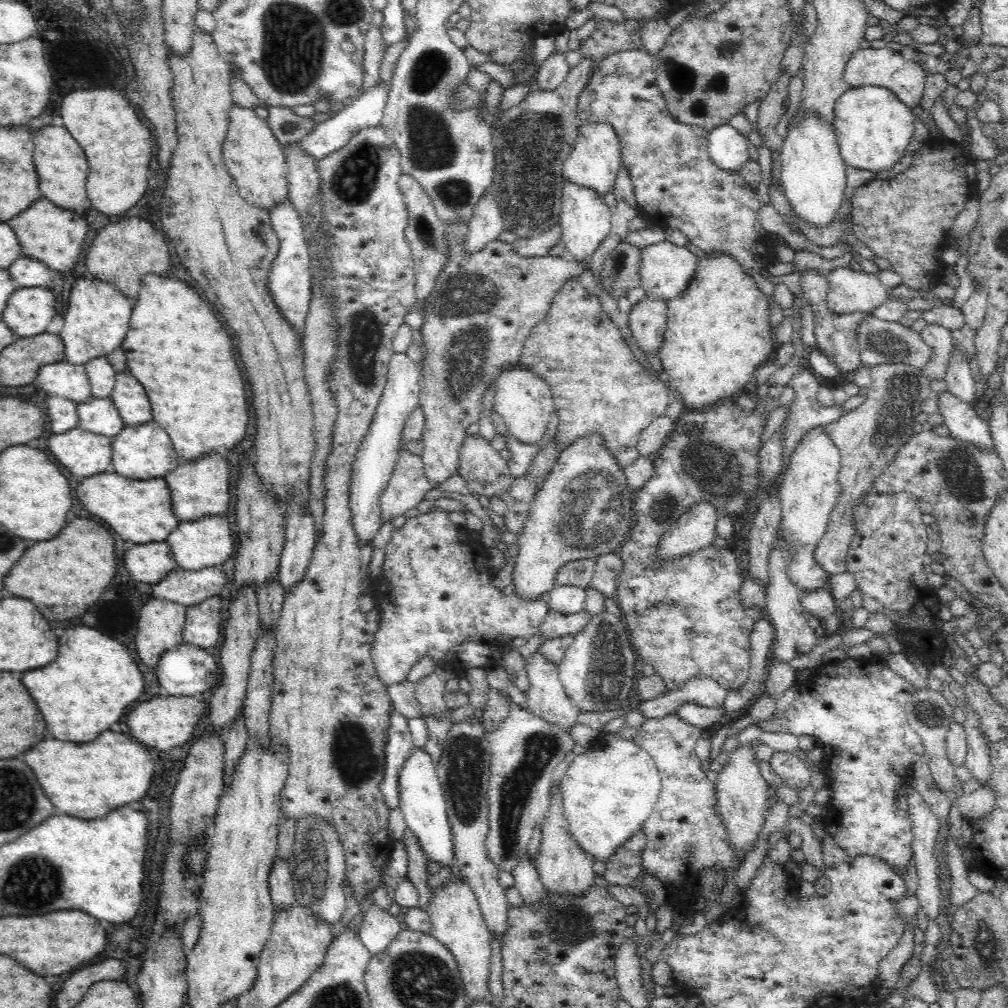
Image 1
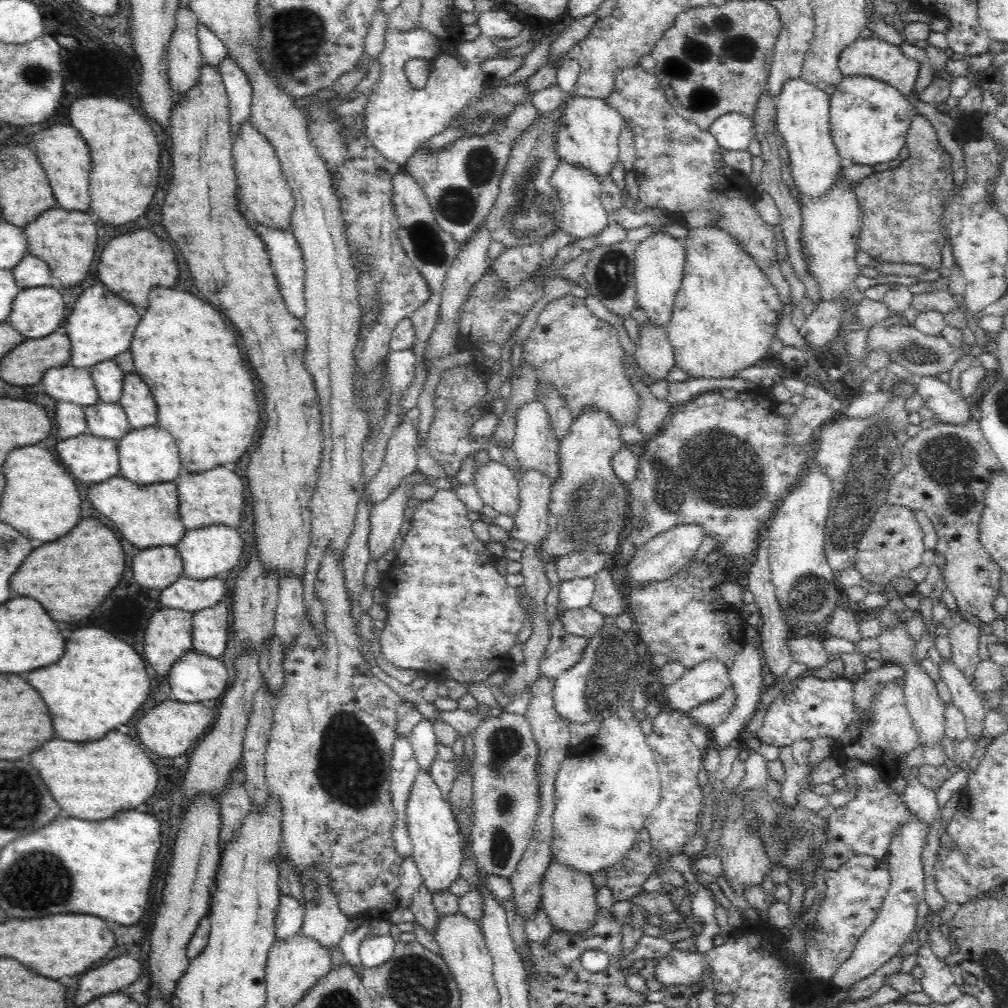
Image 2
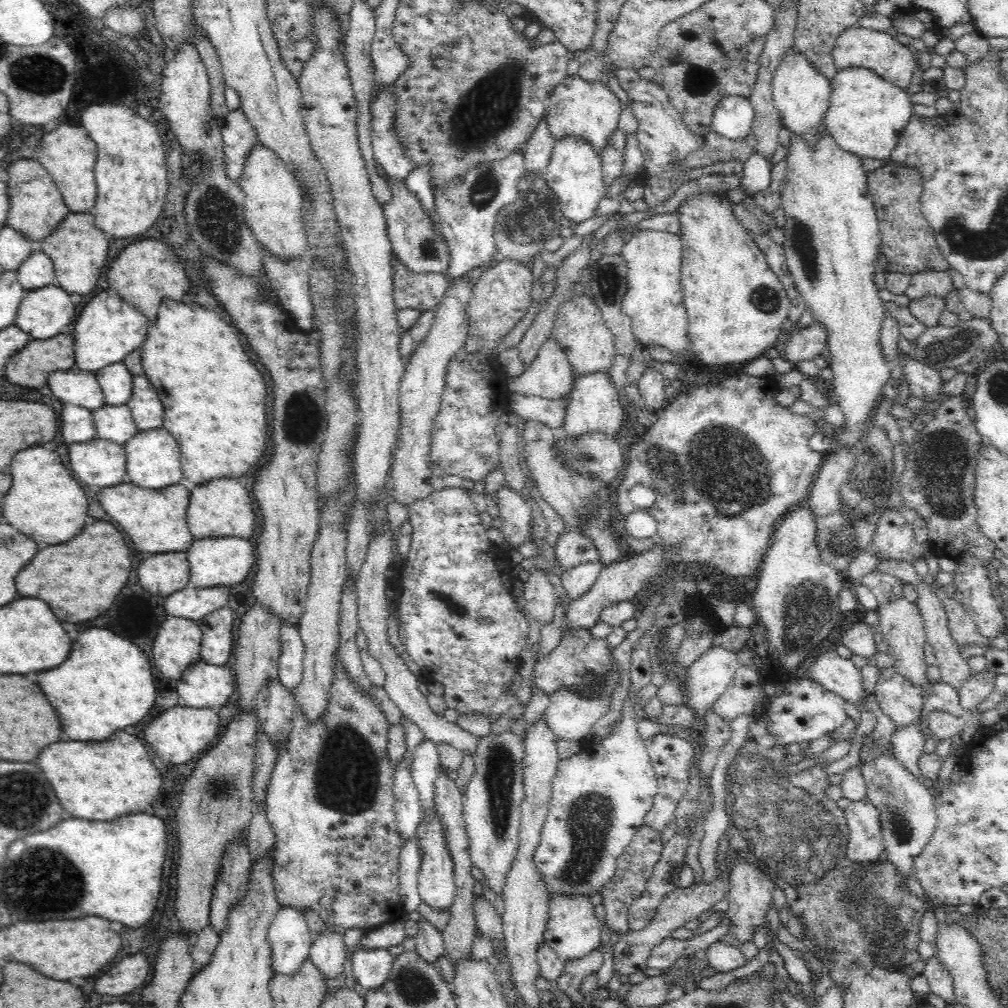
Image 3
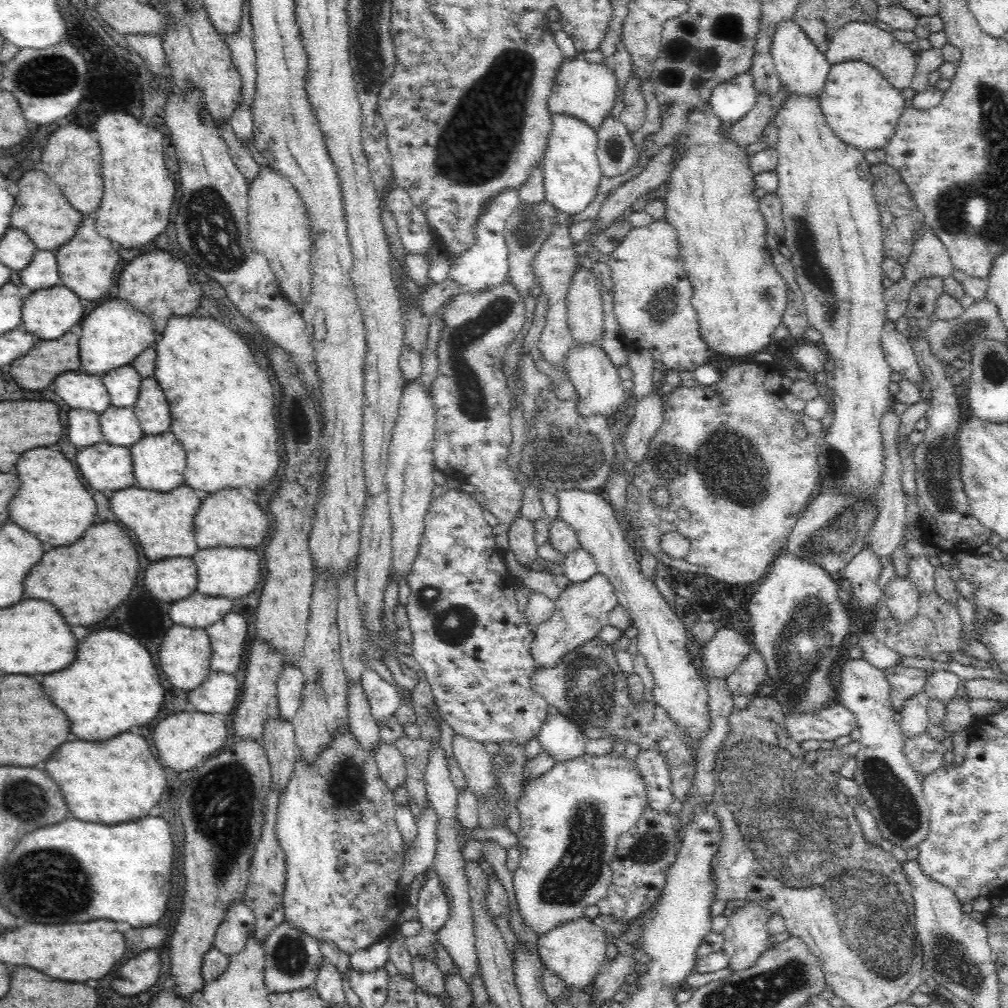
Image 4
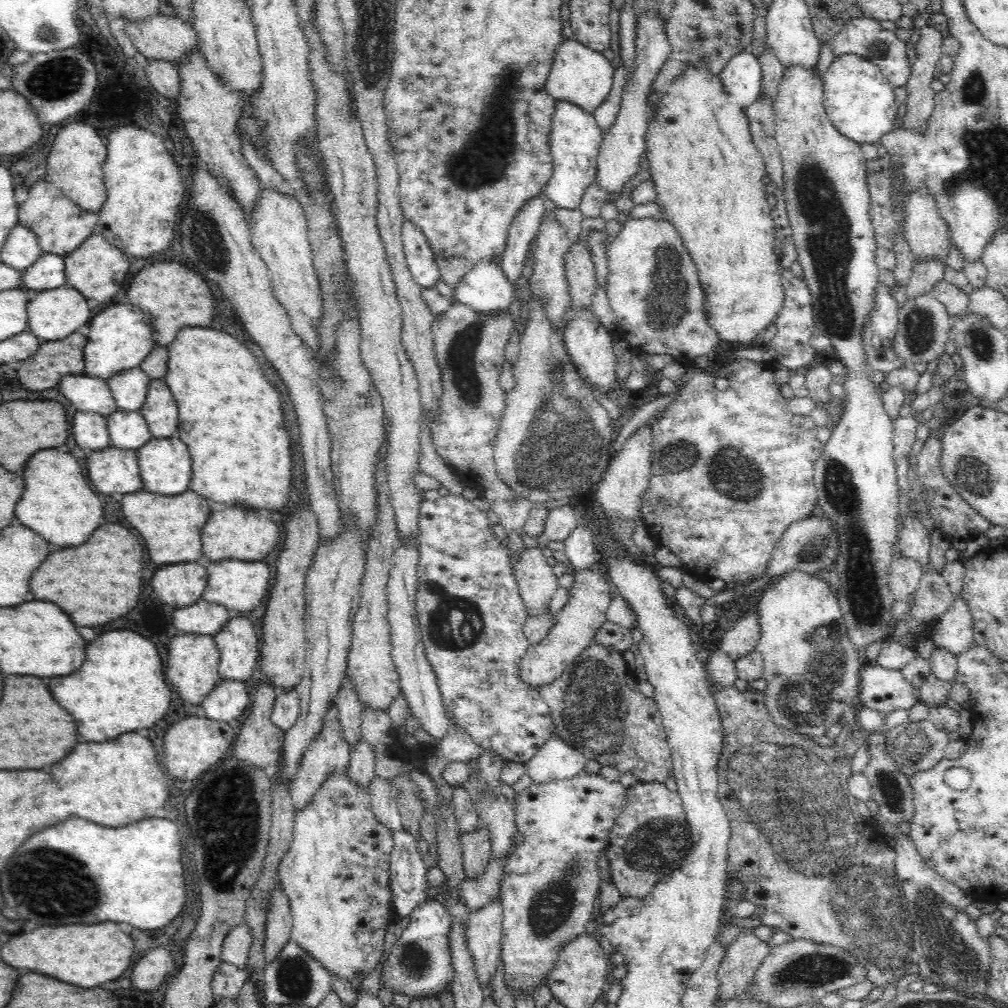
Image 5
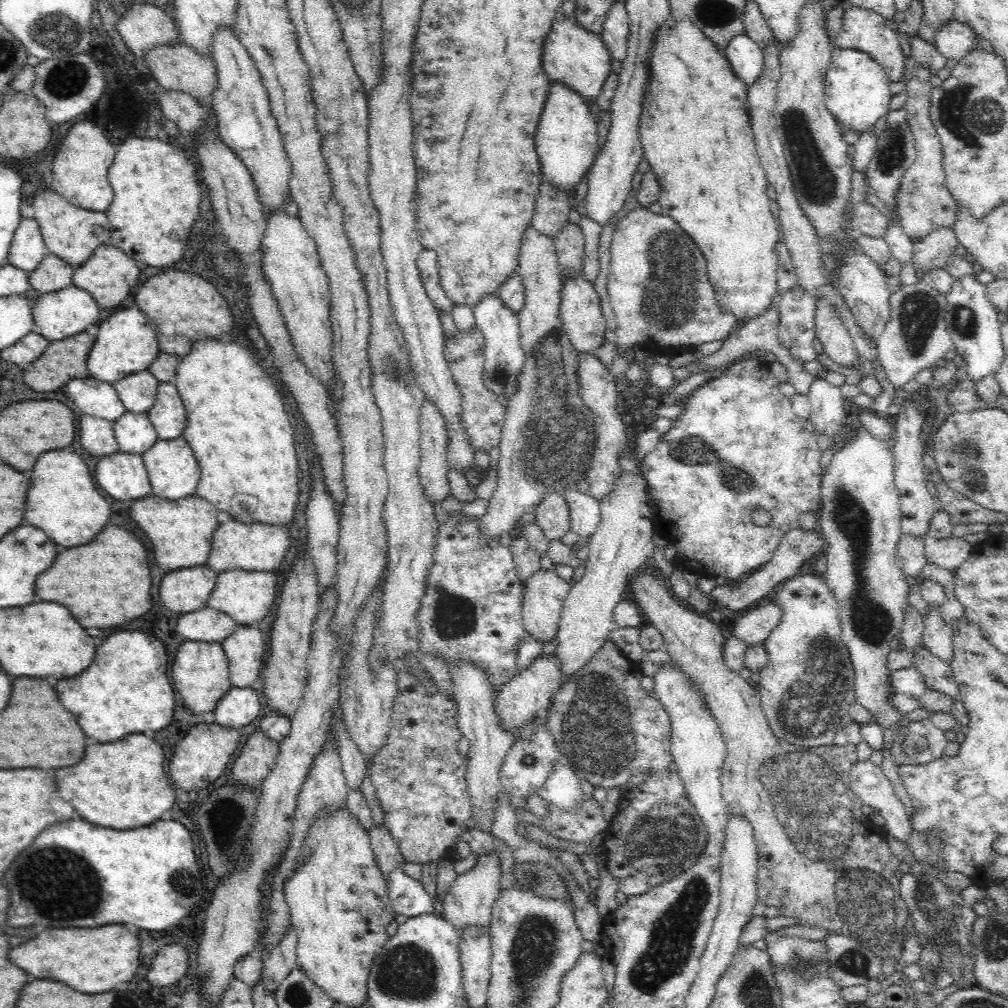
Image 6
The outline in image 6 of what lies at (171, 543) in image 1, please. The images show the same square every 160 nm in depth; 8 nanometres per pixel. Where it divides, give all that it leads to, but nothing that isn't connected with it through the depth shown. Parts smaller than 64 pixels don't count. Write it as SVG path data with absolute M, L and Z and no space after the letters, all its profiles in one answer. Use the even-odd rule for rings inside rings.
M228 569L218 573L215 587L208 596L207 606L231 616L239 624L250 624L262 620L276 598L276 574L274 571L246 572L241 569Z

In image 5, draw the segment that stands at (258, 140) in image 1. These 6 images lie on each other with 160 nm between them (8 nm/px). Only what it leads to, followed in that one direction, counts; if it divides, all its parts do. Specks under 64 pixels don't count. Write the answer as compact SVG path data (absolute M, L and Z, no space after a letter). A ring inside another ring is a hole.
M261 189L256 208L249 219L249 231L251 246L269 268L275 297L290 316L293 331L317 354L319 340L315 327L321 318L323 305L319 280L312 266L314 251L301 204L292 196L278 193L274 189Z

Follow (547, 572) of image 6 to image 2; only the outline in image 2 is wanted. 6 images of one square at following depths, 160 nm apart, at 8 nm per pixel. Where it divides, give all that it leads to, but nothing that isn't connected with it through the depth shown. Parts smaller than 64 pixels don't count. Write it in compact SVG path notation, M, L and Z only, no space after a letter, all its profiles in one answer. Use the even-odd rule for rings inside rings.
M495 453L487 462L474 464L472 484L483 503L492 506L500 515L514 517L519 502L519 484L514 472Z

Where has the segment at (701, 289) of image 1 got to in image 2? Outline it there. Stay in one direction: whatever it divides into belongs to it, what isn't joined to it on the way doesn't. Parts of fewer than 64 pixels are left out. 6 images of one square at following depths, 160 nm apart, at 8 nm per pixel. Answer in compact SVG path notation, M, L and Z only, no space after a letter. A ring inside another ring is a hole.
M698 228L698 230L690 230L690 234L682 242L686 250L686 264L684 265L683 281L675 296L674 304L672 304L671 320L666 326L668 338L674 351L674 366L683 370L688 378L732 378L738 377L739 373L749 366L763 363L762 360L767 354L770 354L770 344L774 334L777 333L777 326L779 319L783 316L783 302L776 295L776 289L772 287L767 276L760 270L760 267L755 264L755 261L749 256L747 252L729 236L728 232L720 228Z

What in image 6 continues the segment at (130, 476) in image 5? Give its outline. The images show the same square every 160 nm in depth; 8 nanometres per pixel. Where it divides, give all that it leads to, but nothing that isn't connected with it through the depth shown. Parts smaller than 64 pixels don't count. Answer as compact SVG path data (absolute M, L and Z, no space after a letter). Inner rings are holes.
M118 452L102 456L95 466L98 486L116 500L143 499L152 494L143 456Z

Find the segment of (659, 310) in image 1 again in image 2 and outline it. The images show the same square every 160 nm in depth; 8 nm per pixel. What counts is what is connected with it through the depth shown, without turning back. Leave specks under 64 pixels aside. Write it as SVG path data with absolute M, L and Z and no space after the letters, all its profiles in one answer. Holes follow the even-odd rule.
M648 321L640 325L640 335L636 345L637 362L652 382L666 379L668 370L674 366L674 351L670 344L666 327L656 327Z

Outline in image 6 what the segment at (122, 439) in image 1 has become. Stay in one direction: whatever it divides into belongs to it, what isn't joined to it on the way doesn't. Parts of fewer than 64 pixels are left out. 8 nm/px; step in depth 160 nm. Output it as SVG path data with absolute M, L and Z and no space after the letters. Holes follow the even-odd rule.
M180 436L172 440L156 440L152 448L142 455L146 468L151 492L168 500L178 500L194 495L200 478L200 467L193 456L192 449L187 440Z

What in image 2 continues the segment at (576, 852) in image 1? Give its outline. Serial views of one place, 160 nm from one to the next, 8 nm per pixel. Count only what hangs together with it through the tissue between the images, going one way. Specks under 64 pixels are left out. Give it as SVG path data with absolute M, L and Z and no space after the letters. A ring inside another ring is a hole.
M552 856L550 864L544 872L540 896L545 914L548 915L553 928L561 928L567 932L583 932L586 928L590 928L598 909L595 901L596 891L592 874L563 866Z

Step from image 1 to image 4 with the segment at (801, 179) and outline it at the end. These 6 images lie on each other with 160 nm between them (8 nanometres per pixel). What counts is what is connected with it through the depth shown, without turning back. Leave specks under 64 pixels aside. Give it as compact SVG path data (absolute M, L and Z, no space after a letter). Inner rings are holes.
M784 20L773 33L773 43L771 46L776 75L780 81L780 86L784 88L789 96L808 96L819 100L823 93L825 80L831 69L827 57L821 53L816 45L811 43L804 31L796 25L794 20Z

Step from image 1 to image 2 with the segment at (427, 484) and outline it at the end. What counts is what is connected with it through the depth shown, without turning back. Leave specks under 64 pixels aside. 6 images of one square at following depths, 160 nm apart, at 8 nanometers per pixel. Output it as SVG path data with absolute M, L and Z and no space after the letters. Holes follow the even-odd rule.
M414 468L410 475L400 480L398 486L384 500L376 502L369 518L371 529L368 546L371 558L380 558L398 537L405 519L404 510L406 510L408 502L414 498L412 494L414 486L429 484L433 479L436 478L426 476Z

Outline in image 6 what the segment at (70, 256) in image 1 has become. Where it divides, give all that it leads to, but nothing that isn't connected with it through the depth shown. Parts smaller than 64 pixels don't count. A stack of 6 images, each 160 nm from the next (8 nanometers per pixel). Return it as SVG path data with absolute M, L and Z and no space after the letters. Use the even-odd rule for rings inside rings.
M110 243L97 247L97 250L88 256L87 260L84 260L80 267L76 267L72 272L72 284L78 288L88 291L92 298L96 300L96 304L99 308L114 308L118 306L132 290L132 286L136 284L136 278L138 274L142 274L136 266L137 260L128 256L111 246Z

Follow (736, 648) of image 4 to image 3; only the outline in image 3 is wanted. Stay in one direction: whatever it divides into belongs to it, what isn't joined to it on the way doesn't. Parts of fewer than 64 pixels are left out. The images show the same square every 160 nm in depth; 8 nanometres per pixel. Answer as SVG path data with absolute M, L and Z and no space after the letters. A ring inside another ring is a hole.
M710 647L686 670L686 706L706 724L710 708L730 686L739 668L737 654L722 647Z

